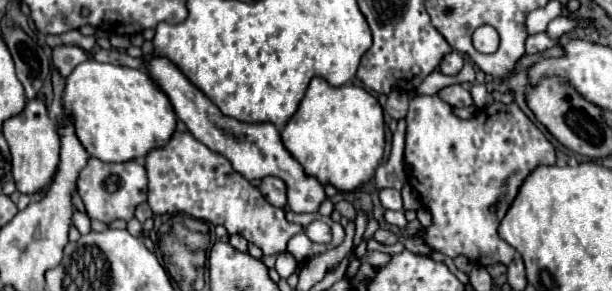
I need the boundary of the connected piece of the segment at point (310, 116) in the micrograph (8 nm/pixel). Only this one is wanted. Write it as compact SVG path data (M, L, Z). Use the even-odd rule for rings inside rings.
M313 78L305 92L305 98L299 104L299 110L285 124L281 138L283 138L285 148L299 160L305 174L317 178L321 184L331 184L337 190L351 192L371 180L371 176L375 174L375 168L379 166L383 158L383 148L385 148L383 110L377 98L371 96L361 86L347 84L347 86L333 88L323 78Z

